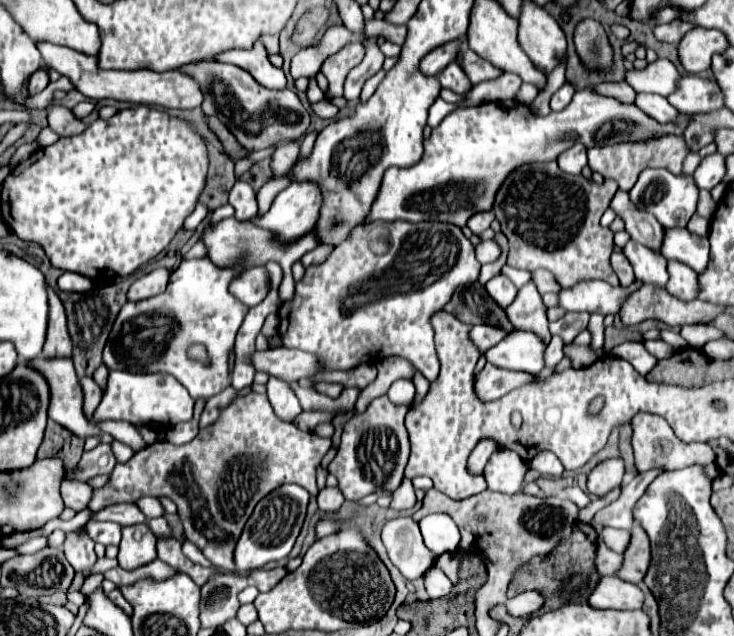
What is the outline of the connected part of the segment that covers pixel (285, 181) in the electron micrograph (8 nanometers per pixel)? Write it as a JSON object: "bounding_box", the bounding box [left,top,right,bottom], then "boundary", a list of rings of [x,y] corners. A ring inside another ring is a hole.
{"bounding_box":[257,172,291,214],"boundary":[[[289,172],[287,176],[283,176],[283,178],[279,178],[279,180],[269,180],[269,182],[257,192],[257,196],[259,196],[259,214],[267,212],[267,208],[269,208],[271,202],[273,202],[273,198],[275,198],[281,190],[285,190],[285,188],[289,186],[289,182],[291,182],[291,172]]]}

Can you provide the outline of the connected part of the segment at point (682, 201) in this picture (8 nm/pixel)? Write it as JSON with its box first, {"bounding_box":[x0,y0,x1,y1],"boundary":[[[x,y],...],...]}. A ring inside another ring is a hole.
{"bounding_box":[629,168,699,228],"boundary":[[[645,168],[637,184],[629,192],[631,202],[639,210],[647,210],[649,214],[653,214],[665,228],[685,228],[687,226],[689,218],[695,214],[697,194],[699,190],[691,176],[685,176],[685,174],[675,176],[665,168]]]}

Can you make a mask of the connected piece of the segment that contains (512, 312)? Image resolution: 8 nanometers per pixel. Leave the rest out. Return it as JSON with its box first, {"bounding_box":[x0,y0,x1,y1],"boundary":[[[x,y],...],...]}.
{"bounding_box":[507,284,551,344],"boundary":[[[527,284],[519,288],[515,300],[507,306],[507,316],[515,328],[535,332],[543,336],[543,341],[548,344],[551,339],[547,328],[547,314],[545,304],[541,302],[541,294],[537,292],[535,284]]]}

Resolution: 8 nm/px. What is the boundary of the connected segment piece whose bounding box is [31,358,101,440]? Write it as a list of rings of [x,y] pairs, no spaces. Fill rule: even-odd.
[[[55,358],[55,360],[33,360],[31,362],[33,368],[37,368],[49,382],[51,388],[51,404],[49,404],[49,418],[55,420],[57,424],[61,424],[63,428],[67,428],[69,432],[73,432],[75,436],[87,440],[91,436],[99,436],[101,430],[99,426],[91,424],[91,420],[85,416],[83,410],[83,388],[79,384],[79,378],[75,374],[75,366],[69,358]]]

